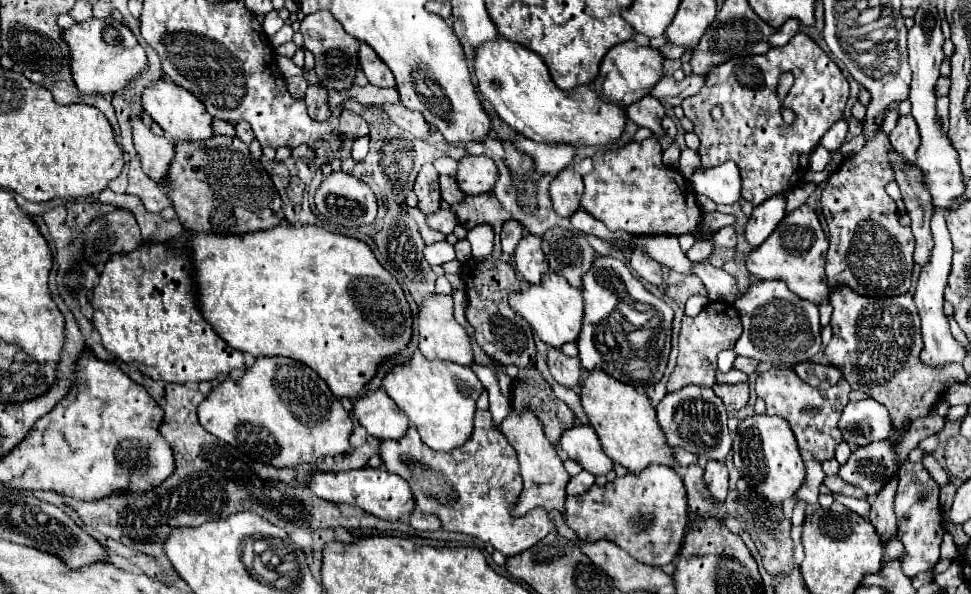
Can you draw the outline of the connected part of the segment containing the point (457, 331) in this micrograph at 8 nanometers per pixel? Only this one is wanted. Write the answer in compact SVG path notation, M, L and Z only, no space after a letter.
M445 294L425 296L423 304L419 304L417 322L419 322L419 350L421 350L421 354L425 354L427 358L451 360L451 362L457 362L463 366L469 366L473 362L471 340L453 316L453 298L451 296L445 296Z

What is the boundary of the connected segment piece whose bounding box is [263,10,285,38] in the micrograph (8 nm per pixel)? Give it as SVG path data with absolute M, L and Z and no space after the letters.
M273 10L273 12L269 12L267 16L265 16L265 20L263 20L263 30L265 30L265 34L271 38L281 26L283 26L285 22L277 16L277 12Z

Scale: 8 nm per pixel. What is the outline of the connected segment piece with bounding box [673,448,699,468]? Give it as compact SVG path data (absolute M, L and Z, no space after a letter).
M675 448L675 450L673 450L673 456L675 456L677 464L683 466L683 468L689 466L689 464L693 464L693 462L699 462L697 456L693 456L691 452L687 452L687 450L683 450L683 448Z

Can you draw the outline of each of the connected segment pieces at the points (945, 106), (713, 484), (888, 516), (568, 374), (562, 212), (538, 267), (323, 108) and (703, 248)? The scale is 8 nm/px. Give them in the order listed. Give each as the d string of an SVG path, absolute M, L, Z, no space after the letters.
M948 95L937 99L937 114L942 119L943 122L943 132L948 132L949 130L949 98Z
M711 460L711 462L705 464L705 484L707 484L707 490L711 494L713 504L717 504L717 506L725 504L727 486L729 486L727 480L729 480L729 476L727 476L725 462Z
M897 474L881 488L881 492L875 496L875 502L869 510L869 522L875 526L877 534L883 542L887 542L891 536L897 534L895 530L895 512L893 512L893 496L897 490Z
M549 348L547 350L547 366L553 374L553 378L567 386L567 388L573 388L577 390L579 384L581 384L581 364L579 364L579 358L569 358L565 356L561 350L557 348Z
M563 170L551 182L549 194L553 200L555 212L563 218L569 218L579 208L579 200L583 196L583 178L573 170Z
M525 234L521 238L521 242L515 250L515 264L527 282L535 284L541 280L541 276L549 270L547 260L541 252L541 236Z
M309 86L307 94L305 94L305 102L307 102L307 110L311 114L313 120L327 120L331 116L329 110L329 94L325 88L321 86Z
M703 242L703 244L695 244L695 246L687 252L687 256L689 256L689 260L693 260L693 262L703 262L703 260L709 258L711 252L713 252L713 246L711 246L709 242Z

